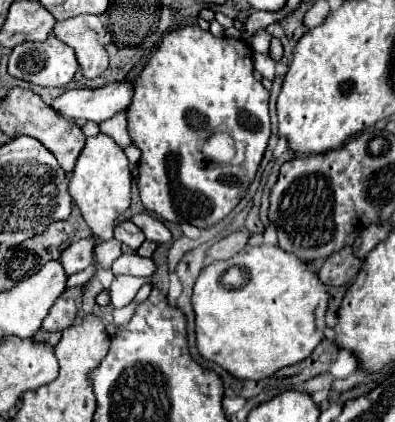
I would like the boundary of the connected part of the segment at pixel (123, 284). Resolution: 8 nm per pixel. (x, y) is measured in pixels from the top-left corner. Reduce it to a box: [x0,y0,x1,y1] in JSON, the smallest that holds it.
[110,276,144,308]

